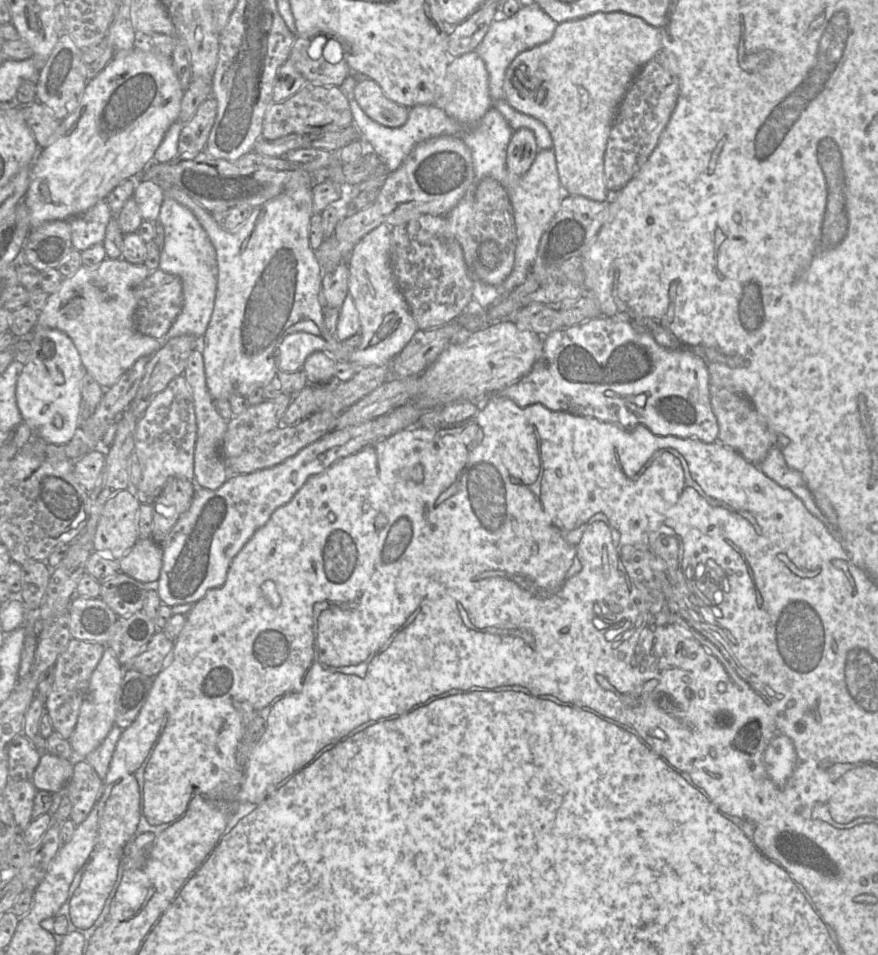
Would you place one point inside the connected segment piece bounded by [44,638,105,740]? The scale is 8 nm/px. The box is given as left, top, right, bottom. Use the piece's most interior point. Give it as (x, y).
(73, 669)

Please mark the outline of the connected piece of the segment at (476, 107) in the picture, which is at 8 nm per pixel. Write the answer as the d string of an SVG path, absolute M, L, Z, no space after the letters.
M474 50L455 57L448 65L442 82L440 98L434 106L442 109L449 117L463 126L475 126L494 102L489 92L489 76L484 61Z

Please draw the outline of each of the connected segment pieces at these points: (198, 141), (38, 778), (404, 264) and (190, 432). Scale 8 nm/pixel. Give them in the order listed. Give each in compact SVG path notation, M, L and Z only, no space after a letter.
M209 96L197 109L193 118L182 126L178 154L196 156L205 149L217 114L217 101Z
M51 753L42 754L31 779L37 790L62 793L73 775L74 760Z
M425 214L405 224L393 226L390 262L397 286L409 306L418 330L440 327L457 319L470 308L473 282L467 272L462 247L450 231L445 216Z
M182 374L172 379L167 387L153 398L143 416L137 421L134 453L142 469L141 480L136 486L137 498L141 504L151 505L162 493L169 478L188 481L194 478L196 437L193 397Z

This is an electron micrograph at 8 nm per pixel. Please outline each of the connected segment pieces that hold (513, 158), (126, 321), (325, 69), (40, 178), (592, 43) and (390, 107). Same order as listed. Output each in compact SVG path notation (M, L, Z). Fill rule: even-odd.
M521 128L512 132L506 152L506 167L510 174L523 176L532 165L538 152L534 134Z
M106 257L98 266L82 265L72 276L64 277L59 289L48 295L45 306L38 312L37 327L64 332L74 343L86 373L105 389L112 387L141 357L152 356L162 342L141 334L135 324L135 290L151 271L145 264L132 264L126 260Z
M295 37L289 59L307 80L307 83L339 87L345 78L352 74L345 59L345 50L343 49L344 58L338 63L330 63L323 56L312 60L307 49L313 38Z
M135 46L132 50L115 52L113 59L107 66L95 78L87 81L77 108L61 120L60 125L51 135L47 144L40 148L32 164L29 187L23 199L29 209L31 228L38 227L47 221L69 220L78 216L100 200L106 200L107 195L124 180L132 176L141 177L147 166L151 162L155 162L153 159L154 153L162 142L167 130L174 122L179 120L183 96L184 91L175 73L171 58L159 56L150 51L135 48Z
M597 12L557 24L552 38L519 53L509 64L504 99L525 115L541 121L553 143L557 170L567 196L603 201L609 197L604 178L604 154L618 107L638 71L661 49L660 28L624 12Z
M372 79L357 82L354 96L365 114L383 126L398 128L408 120L409 108L387 98Z

